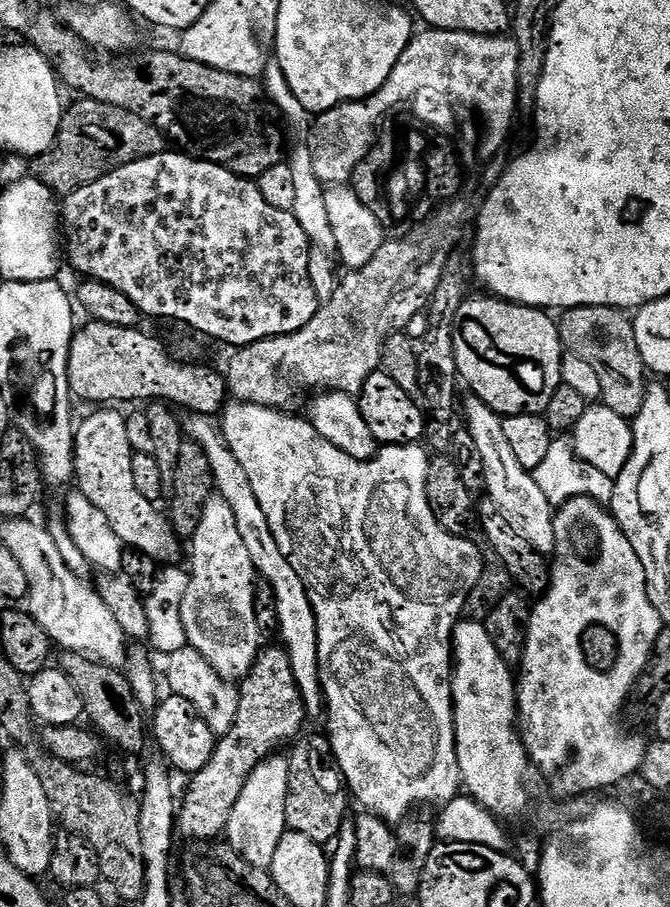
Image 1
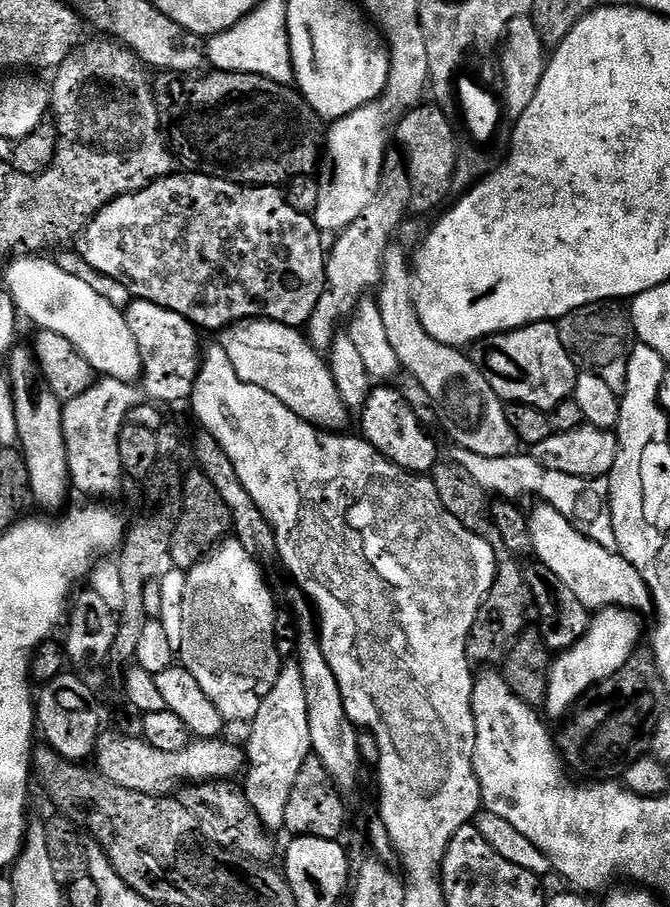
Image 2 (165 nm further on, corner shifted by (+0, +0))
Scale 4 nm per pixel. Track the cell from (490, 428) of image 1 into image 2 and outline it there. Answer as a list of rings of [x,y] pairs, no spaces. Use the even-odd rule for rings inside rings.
[[[543,502],[533,503],[531,512],[527,513],[528,533],[532,543],[532,551],[539,563],[548,567],[574,594],[574,598],[589,610],[619,608],[633,614],[641,614],[653,607],[652,594],[646,582],[630,562],[619,552],[606,550],[606,546],[598,546],[590,538],[583,536],[575,524],[571,524],[565,516],[558,514],[552,506]]]

